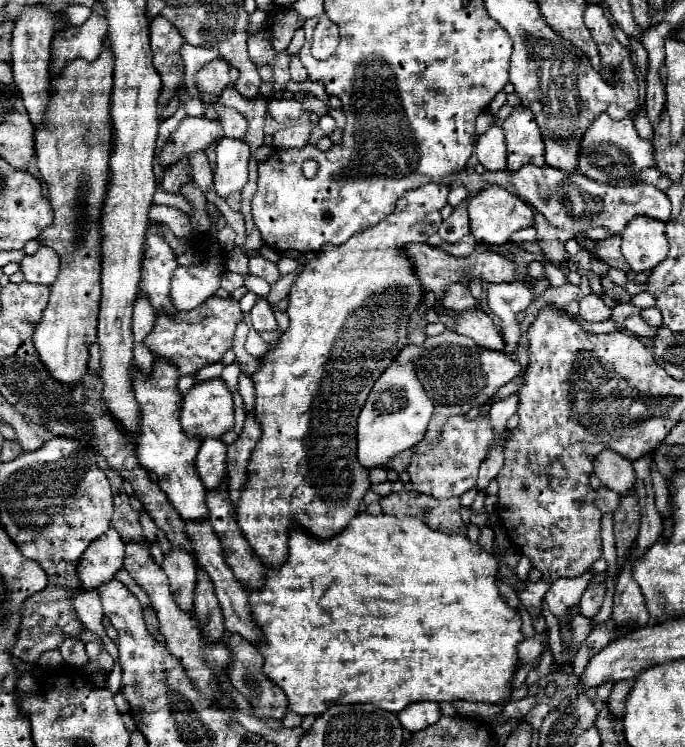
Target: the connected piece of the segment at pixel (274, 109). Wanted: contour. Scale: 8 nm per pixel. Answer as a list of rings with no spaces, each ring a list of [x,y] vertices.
[[[272,99],[268,103],[268,113],[276,121],[292,121],[292,119],[300,119],[304,109],[302,109],[302,103],[298,99],[284,99],[284,101]]]

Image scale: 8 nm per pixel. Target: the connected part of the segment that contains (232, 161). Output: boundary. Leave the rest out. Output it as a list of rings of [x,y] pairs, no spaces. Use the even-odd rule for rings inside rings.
[[[224,137],[216,145],[214,167],[214,191],[220,197],[228,197],[232,191],[240,191],[248,179],[250,147],[244,139]]]

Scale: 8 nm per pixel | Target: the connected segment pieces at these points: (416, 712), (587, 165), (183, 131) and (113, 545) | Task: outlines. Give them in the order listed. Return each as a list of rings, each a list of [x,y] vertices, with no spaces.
[[[412,703],[398,713],[398,719],[406,731],[422,731],[440,719],[440,709],[436,703]]]
[[[602,113],[584,133],[582,143],[580,143],[580,153],[578,153],[578,173],[586,175],[588,179],[596,183],[606,183],[606,185],[634,185],[638,183],[638,177],[642,169],[654,167],[654,147],[650,141],[642,139],[638,131],[634,129],[632,119],[622,119],[614,121],[606,113]]]
[[[186,117],[182,125],[172,133],[168,145],[164,147],[164,153],[160,157],[160,163],[164,167],[174,165],[184,153],[206,153],[206,149],[212,143],[218,143],[224,137],[224,127],[220,119],[208,119],[208,117]]]
[[[108,527],[90,547],[84,551],[80,559],[80,583],[84,589],[92,589],[94,585],[110,581],[116,571],[122,567],[124,543],[114,527]]]

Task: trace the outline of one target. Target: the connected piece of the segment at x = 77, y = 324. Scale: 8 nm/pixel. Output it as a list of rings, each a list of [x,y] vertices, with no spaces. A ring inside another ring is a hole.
[[[104,45],[102,55],[88,63],[84,59],[74,59],[66,69],[62,69],[60,77],[52,77],[52,101],[46,111],[44,127],[36,131],[36,159],[38,169],[48,183],[50,205],[54,211],[54,223],[42,231],[38,237],[42,245],[52,247],[60,255],[60,273],[52,283],[52,295],[46,311],[34,331],[34,347],[38,351],[40,361],[48,367],[48,371],[60,383],[74,385],[88,367],[88,345],[96,341],[96,323],[98,323],[98,307],[100,307],[100,269],[102,269],[102,253],[100,253],[100,215],[104,205],[104,195],[108,187],[108,159],[110,159],[110,95],[112,95],[112,69],[114,55],[110,45]]]

